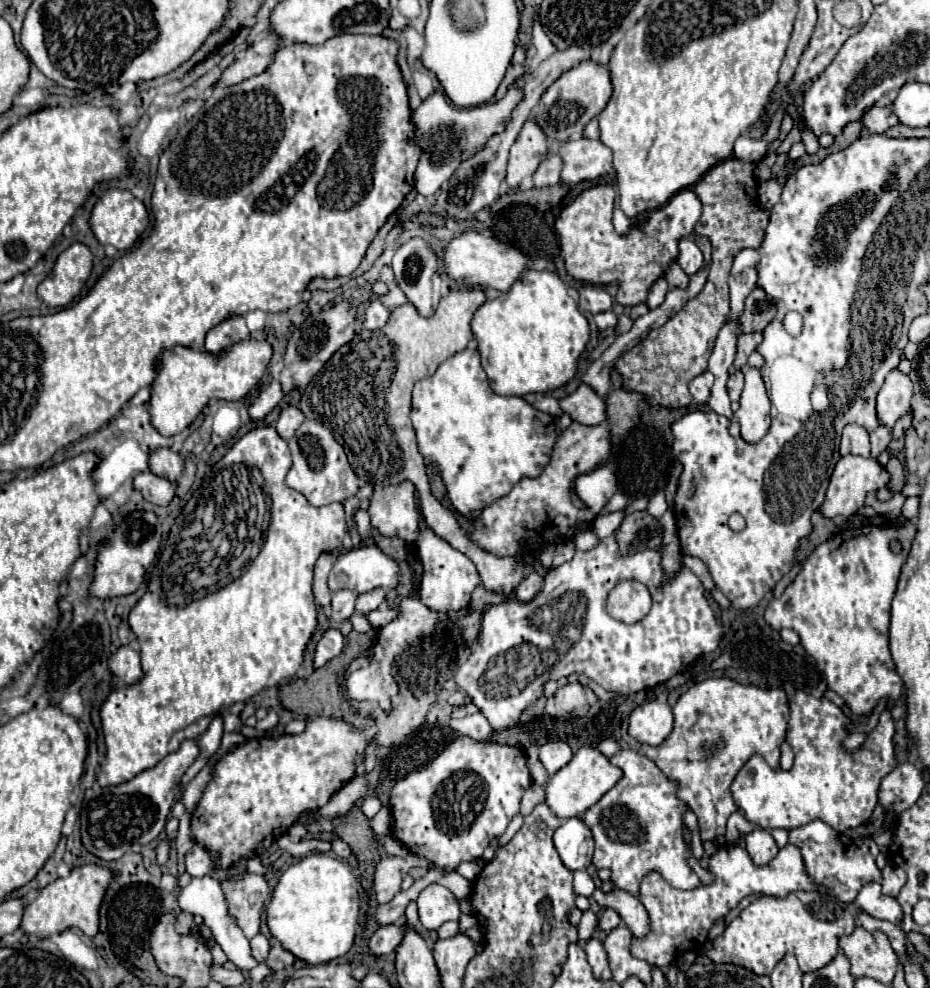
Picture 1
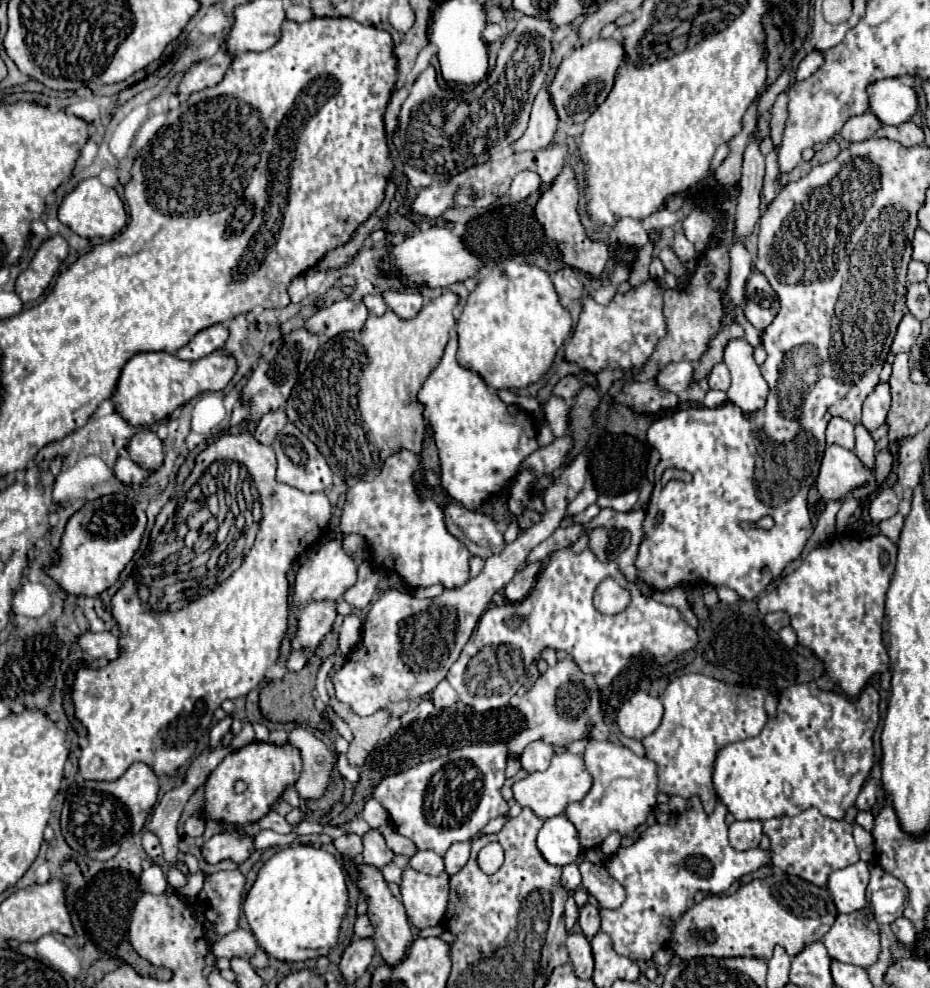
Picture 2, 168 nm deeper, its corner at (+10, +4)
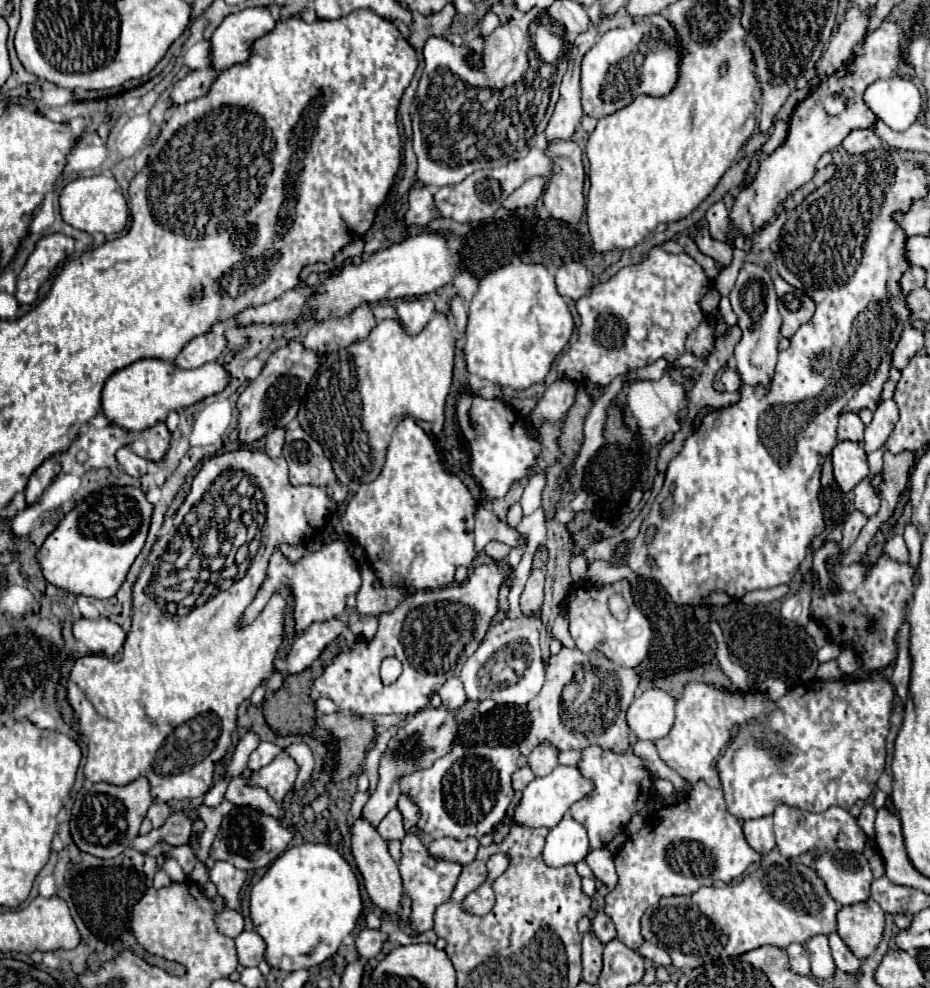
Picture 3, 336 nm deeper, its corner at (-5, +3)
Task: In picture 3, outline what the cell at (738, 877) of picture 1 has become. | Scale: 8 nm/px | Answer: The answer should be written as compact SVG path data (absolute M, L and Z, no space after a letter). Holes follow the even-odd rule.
M703 781L691 787L689 797L677 805L661 809L655 819L653 827L651 821L633 837L625 841L621 851L615 857L615 867L619 875L619 883L609 895L605 897L605 913L613 919L617 937L631 947L633 951L639 951L641 945L645 943L645 937L641 935L641 917L647 911L647 907L655 905L663 897L673 897L673 895L687 895L695 893L699 887L711 885L713 881L723 881L731 883L733 879L739 879L749 865L759 863L761 853L755 853L743 837L741 823L735 815L727 813L727 805L723 801L723 791L721 789L711 789Z

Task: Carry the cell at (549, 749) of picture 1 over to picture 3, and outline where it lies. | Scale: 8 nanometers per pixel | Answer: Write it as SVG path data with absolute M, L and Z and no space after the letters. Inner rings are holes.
M541 743L541 745L535 747L535 749L531 751L531 755L527 757L527 759L529 759L529 767L533 769L533 773L535 773L537 777L543 777L543 775L551 773L551 771L559 765L557 755L559 755L559 751L557 751L551 743Z

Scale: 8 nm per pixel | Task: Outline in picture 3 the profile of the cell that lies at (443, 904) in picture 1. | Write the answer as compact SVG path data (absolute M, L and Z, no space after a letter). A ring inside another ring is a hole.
M407 833L405 839L401 841L401 851L403 851L403 859L399 863L399 871L401 871L401 879L403 879L403 889L405 893L413 899L413 911L411 911L411 927L417 933L429 931L433 929L433 915L435 909L443 903L449 901L453 889L455 889L455 881L461 875L461 865L457 863L447 863L447 861L437 861L427 853L427 847L419 841L419 837L415 833Z

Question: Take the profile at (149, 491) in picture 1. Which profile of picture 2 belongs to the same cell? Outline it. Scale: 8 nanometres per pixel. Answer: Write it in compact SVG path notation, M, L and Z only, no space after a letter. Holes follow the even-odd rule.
M118 458L114 464L114 476L122 482L122 484L140 484L144 480L144 470L134 464L130 458Z

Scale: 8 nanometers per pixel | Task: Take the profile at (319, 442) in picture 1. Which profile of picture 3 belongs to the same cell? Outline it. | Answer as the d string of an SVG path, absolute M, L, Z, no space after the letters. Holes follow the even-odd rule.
M291 421L287 429L283 457L289 463L291 485L327 487L337 479L321 445L301 429L299 421Z

